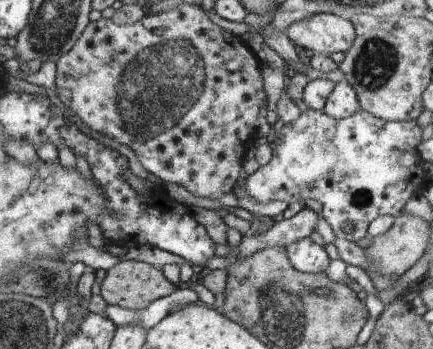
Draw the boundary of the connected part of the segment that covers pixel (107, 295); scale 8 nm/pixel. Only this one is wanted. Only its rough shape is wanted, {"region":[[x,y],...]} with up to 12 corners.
{"region":[[120,261],[100,295],[109,305],[141,311],[177,289],[160,267]]}

